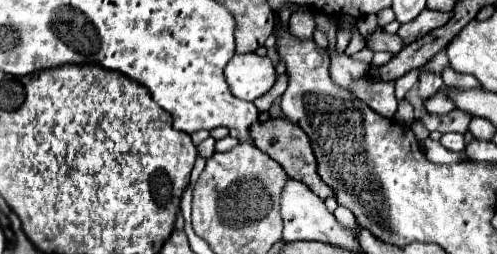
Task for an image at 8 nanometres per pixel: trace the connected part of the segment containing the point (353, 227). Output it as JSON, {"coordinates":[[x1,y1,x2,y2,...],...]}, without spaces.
{"coordinates":[[336,207,336,211,334,211,334,217,342,223,342,225,346,225,352,233,358,233,358,221,356,221,356,217,350,213,350,209,346,209,346,207]]}

